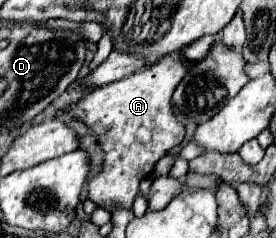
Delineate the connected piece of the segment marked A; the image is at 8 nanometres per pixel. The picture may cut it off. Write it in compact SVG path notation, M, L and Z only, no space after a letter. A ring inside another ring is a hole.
M166 55L156 65L144 67L116 83L94 89L58 115L60 119L70 115L72 119L82 121L94 133L98 145L104 151L102 171L88 181L88 197L94 203L106 207L108 211L112 205L132 207L140 181L154 171L154 165L170 149L182 143L186 129L178 119L174 123L170 99L186 71L188 67L178 55Z

